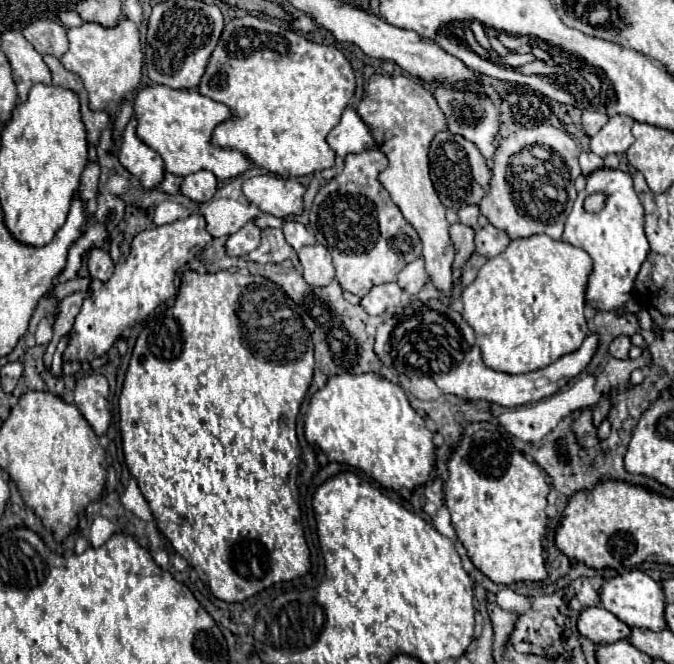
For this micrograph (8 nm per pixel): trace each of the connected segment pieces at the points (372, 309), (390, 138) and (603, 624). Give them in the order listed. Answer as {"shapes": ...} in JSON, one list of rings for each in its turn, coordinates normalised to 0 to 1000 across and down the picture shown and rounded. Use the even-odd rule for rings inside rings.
{"shapes":[[[[585,425],[555,431],[555,437],[549,437],[549,443],[540,446],[534,458],[549,476],[564,476],[596,458],[596,434]]],[[[558,111],[549,117],[543,145],[531,157],[531,172],[552,193],[561,223],[576,238],[576,253],[564,262],[561,271],[579,289],[599,328],[617,343],[629,370],[629,392],[638,425],[647,437],[668,449],[674,437],[671,395],[677,380],[665,355],[668,337],[662,331],[662,313],[644,286],[635,250],[635,223],[641,208],[647,205],[647,199],[665,196],[662,175],[656,172],[641,139],[632,136],[623,123],[608,114],[576,111]]],[[[875,913],[875,916],[861,919],[855,946],[866,961],[872,961],[884,970],[935,961],[935,943],[920,937],[896,913]]]]}

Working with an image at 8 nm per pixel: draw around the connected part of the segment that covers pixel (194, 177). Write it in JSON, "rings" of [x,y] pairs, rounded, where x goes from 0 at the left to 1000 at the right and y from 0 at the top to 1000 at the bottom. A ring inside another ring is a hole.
{"rings":[[[297,256],[297,259],[288,259],[288,262],[276,265],[267,286],[282,301],[309,304],[309,301],[315,301],[315,295],[320,289],[320,280],[323,280],[320,265],[315,259],[309,259],[309,256]]]}

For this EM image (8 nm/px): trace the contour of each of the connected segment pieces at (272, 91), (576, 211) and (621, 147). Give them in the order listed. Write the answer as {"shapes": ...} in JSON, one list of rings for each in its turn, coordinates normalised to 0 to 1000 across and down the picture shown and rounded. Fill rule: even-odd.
{"shapes":[[[[365,24],[347,27],[332,39],[329,57],[312,84],[294,136],[350,169],[350,181],[338,181],[318,196],[320,220],[356,226],[380,250],[418,268],[442,268],[496,250],[499,229],[487,220],[484,205],[501,187],[507,166],[519,157],[528,139],[528,114],[516,87],[499,69],[469,66],[424,39]]],[[[908,253],[878,259],[840,328],[834,361],[861,370],[881,392],[881,407],[869,431],[869,458],[881,467],[920,467],[941,446],[941,422],[964,383],[964,367],[955,352],[955,313],[938,283],[935,262]],[[884,289],[899,295],[899,307],[890,319],[869,319],[864,310],[866,298]]],[[[914,172],[902,181],[902,187],[875,211],[875,226],[887,235],[899,235],[899,232],[923,232],[929,229],[938,217],[941,217],[941,205],[938,205],[938,187],[941,181],[935,175],[926,172]]]]}

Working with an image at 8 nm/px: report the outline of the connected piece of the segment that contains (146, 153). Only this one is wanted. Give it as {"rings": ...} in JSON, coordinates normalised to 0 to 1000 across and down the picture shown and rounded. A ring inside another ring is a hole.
{"rings":[[[196,175],[196,181],[190,184],[181,202],[178,244],[193,262],[199,262],[211,274],[211,280],[217,283],[234,280],[243,262],[243,241],[231,226],[226,226],[205,208],[202,190],[205,190],[205,181]]]}

